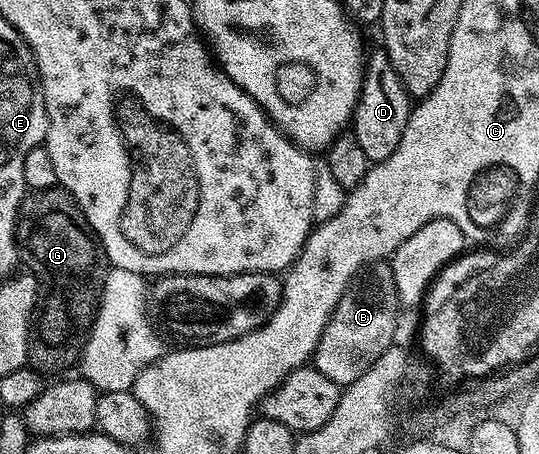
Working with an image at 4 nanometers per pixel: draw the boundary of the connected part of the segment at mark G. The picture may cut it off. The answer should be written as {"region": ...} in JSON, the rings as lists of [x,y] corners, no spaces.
{"region":[[[59,185],[50,189],[42,189],[41,191],[28,191],[24,200],[20,202],[20,213],[16,216],[16,245],[19,254],[22,256],[27,270],[36,279],[36,283],[40,287],[40,298],[38,300],[38,318],[33,322],[30,328],[30,346],[28,348],[28,363],[32,370],[41,373],[47,371],[64,371],[67,367],[75,368],[79,364],[80,357],[84,353],[84,346],[88,343],[88,335],[92,332],[92,321],[96,314],[98,300],[100,297],[100,288],[102,286],[102,270],[100,271],[100,259],[102,263],[102,248],[100,240],[96,238],[96,232],[92,230],[92,226],[86,221],[86,217],[82,213],[82,209],[76,203],[76,198],[66,190],[65,187]]]}

